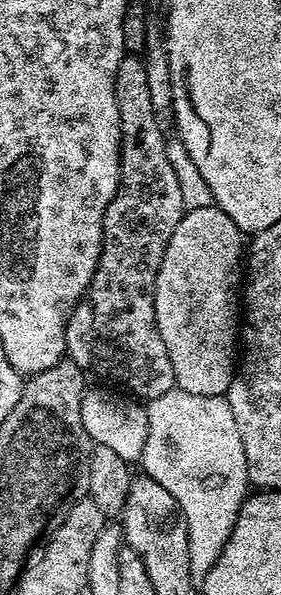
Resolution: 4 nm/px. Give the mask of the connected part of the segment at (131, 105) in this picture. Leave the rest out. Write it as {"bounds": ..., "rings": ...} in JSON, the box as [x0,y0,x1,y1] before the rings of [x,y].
{"bounds":[65,53,185,400],"rings":[[[126,53],[125,59],[119,64],[119,72],[115,72],[115,92],[117,93],[117,103],[119,104],[119,120],[121,121],[121,171],[119,172],[119,184],[111,204],[107,204],[105,213],[105,237],[101,244],[101,255],[95,276],[89,285],[89,291],[84,298],[77,303],[73,309],[73,315],[69,317],[69,323],[65,329],[65,352],[68,358],[79,368],[93,374],[97,378],[102,378],[105,382],[114,382],[117,386],[122,386],[122,391],[128,392],[137,400],[152,400],[163,396],[163,392],[174,389],[175,368],[171,368],[171,356],[167,356],[167,344],[163,344],[163,336],[159,336],[159,328],[155,320],[155,308],[153,307],[153,293],[155,292],[155,280],[159,276],[159,264],[163,264],[163,252],[171,240],[171,232],[179,224],[179,220],[185,215],[185,205],[183,195],[179,189],[179,180],[175,177],[175,168],[171,168],[171,160],[167,160],[167,134],[156,122],[154,105],[151,104],[150,86],[147,84],[147,69],[145,69],[142,59],[138,55]]]}

